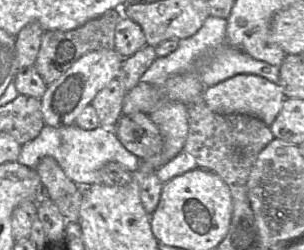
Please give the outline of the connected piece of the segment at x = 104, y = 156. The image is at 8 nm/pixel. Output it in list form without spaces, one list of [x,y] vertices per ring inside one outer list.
[[[76,123],[64,127],[45,125],[34,140],[22,145],[16,162],[36,169],[40,159],[45,156],[53,157],[65,175],[80,187],[102,183],[101,169],[109,162],[119,163],[133,173],[138,170],[142,161],[121,144],[115,129],[100,125],[93,130],[83,130]]]

